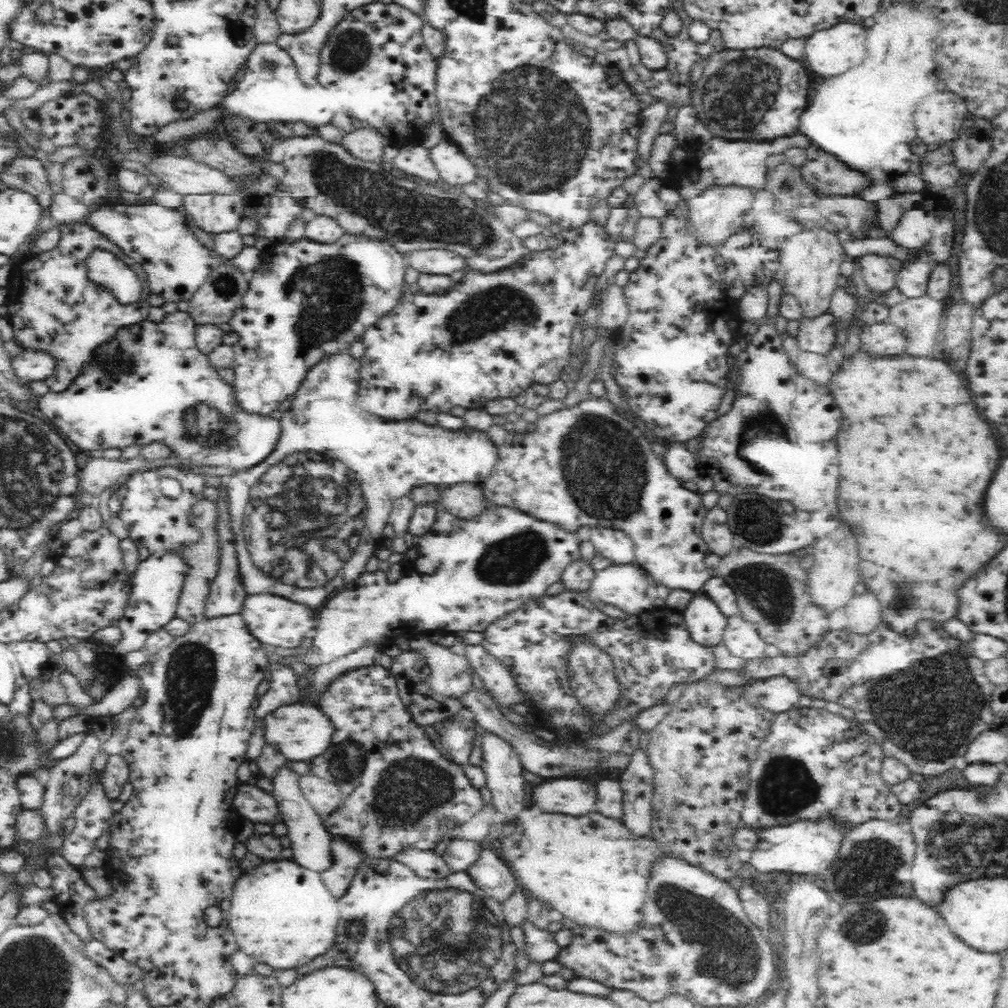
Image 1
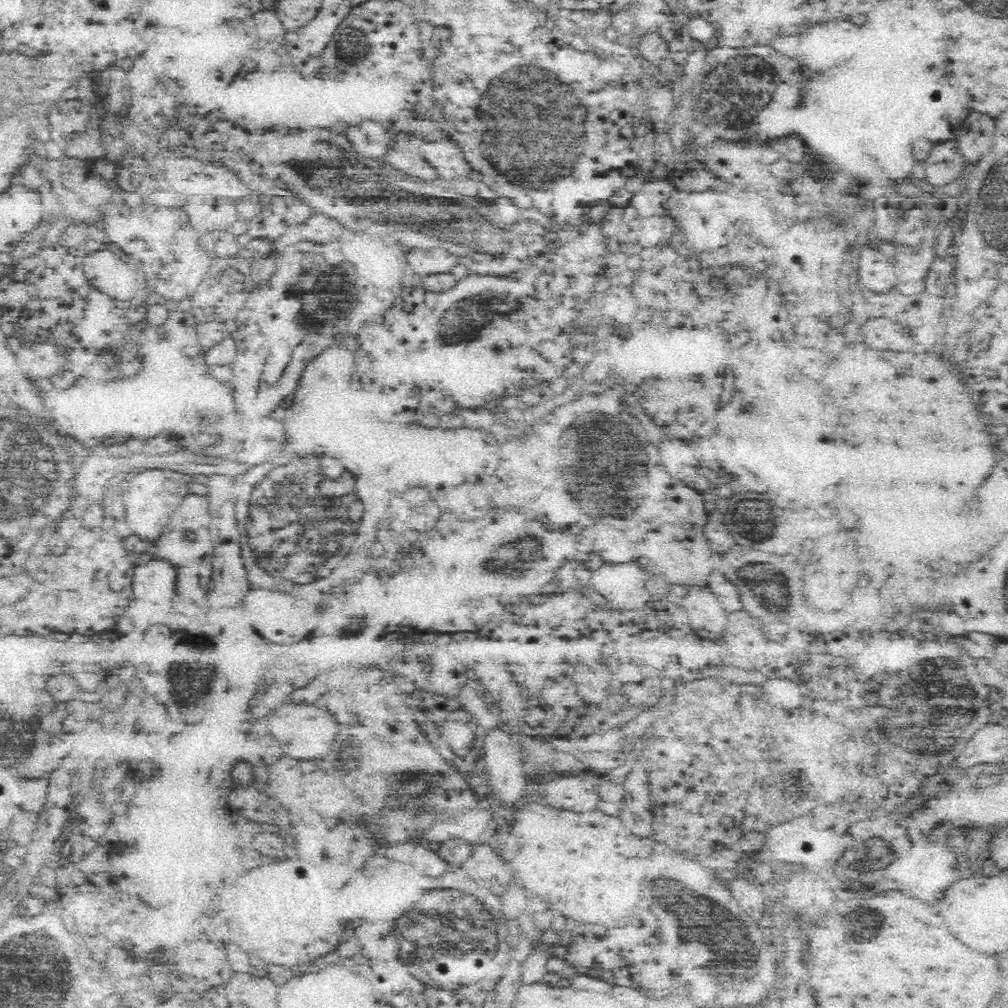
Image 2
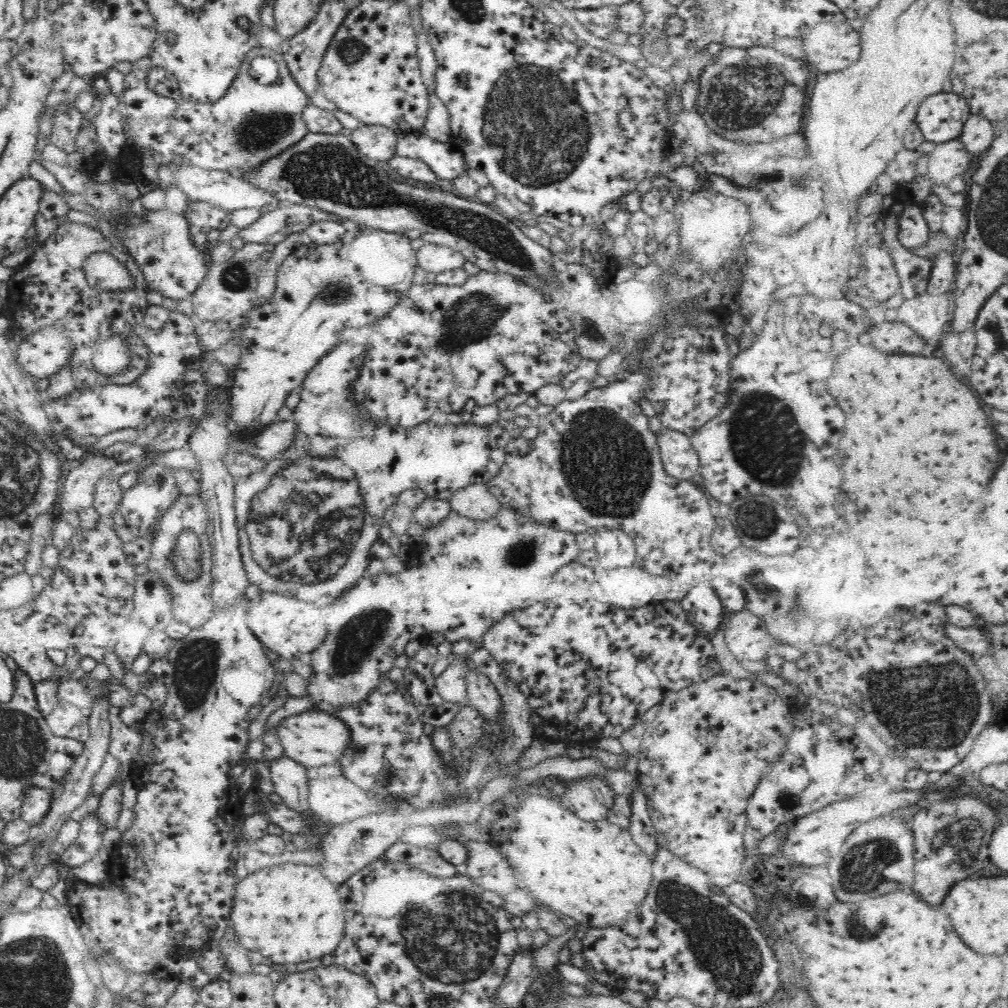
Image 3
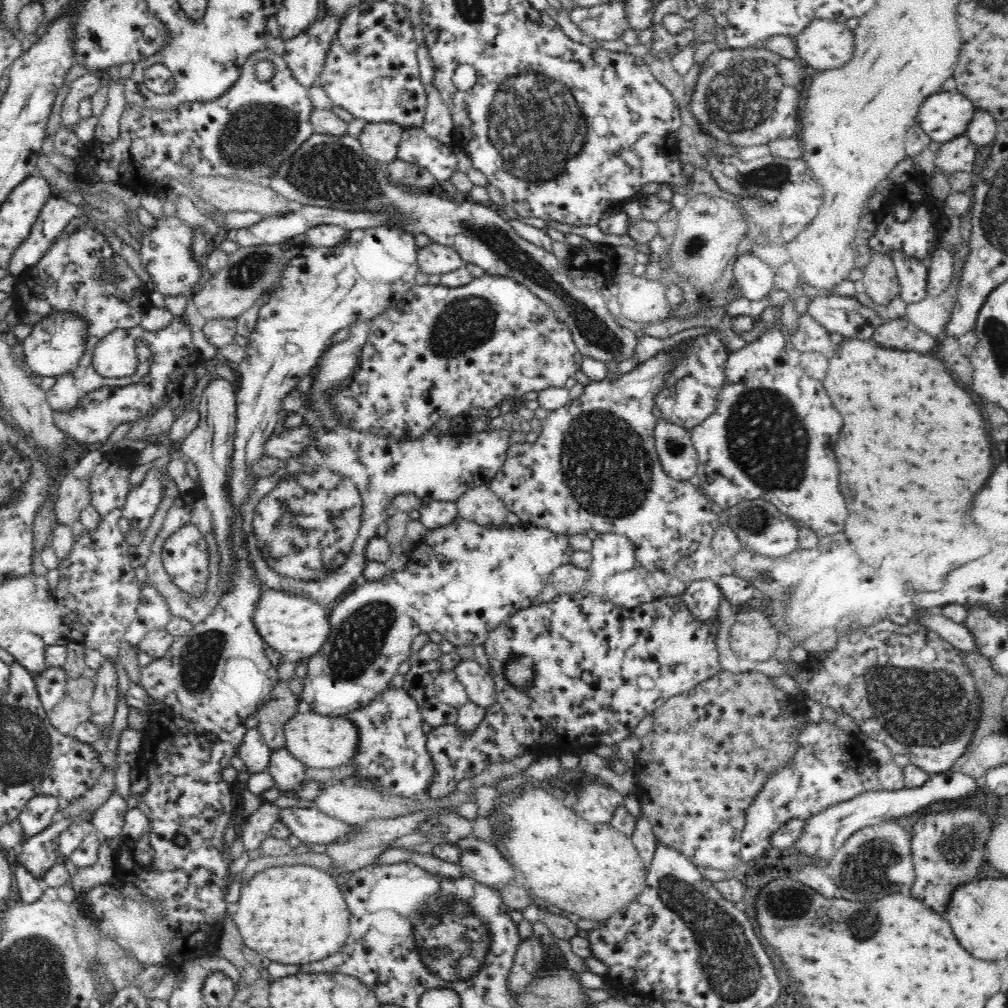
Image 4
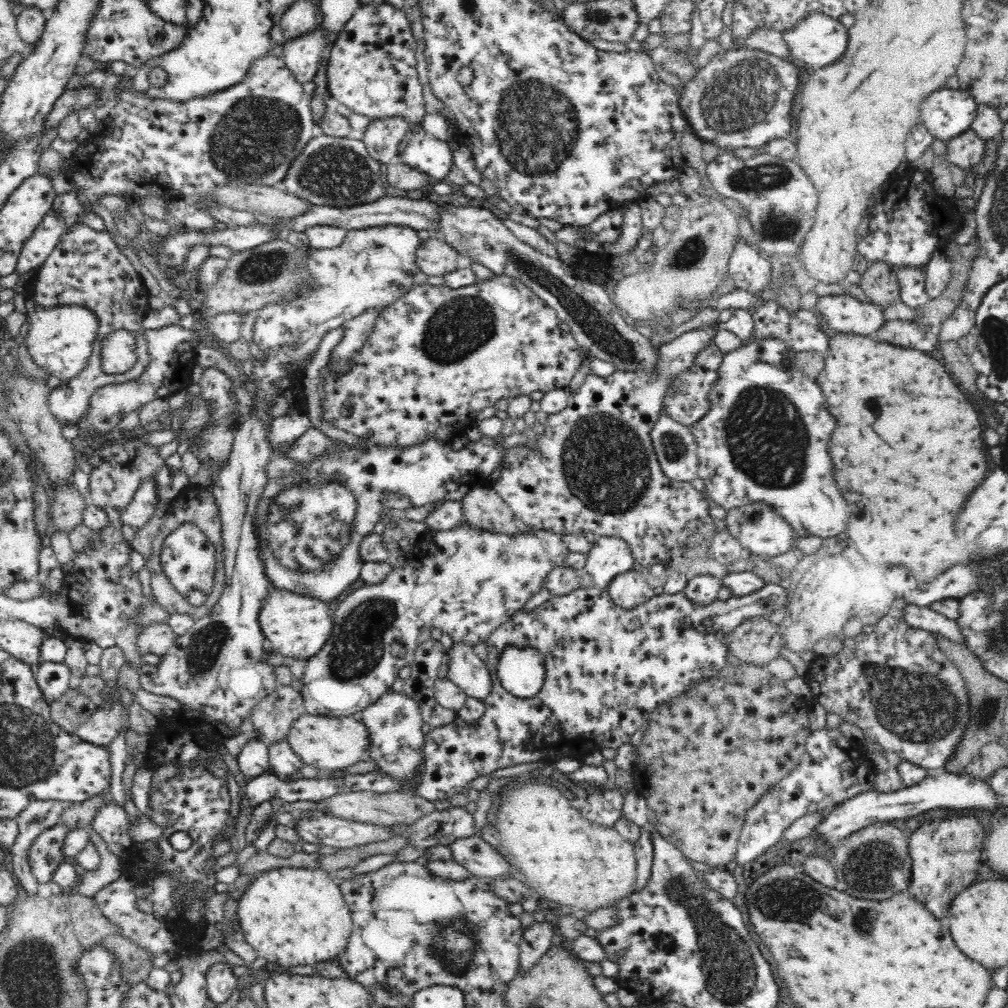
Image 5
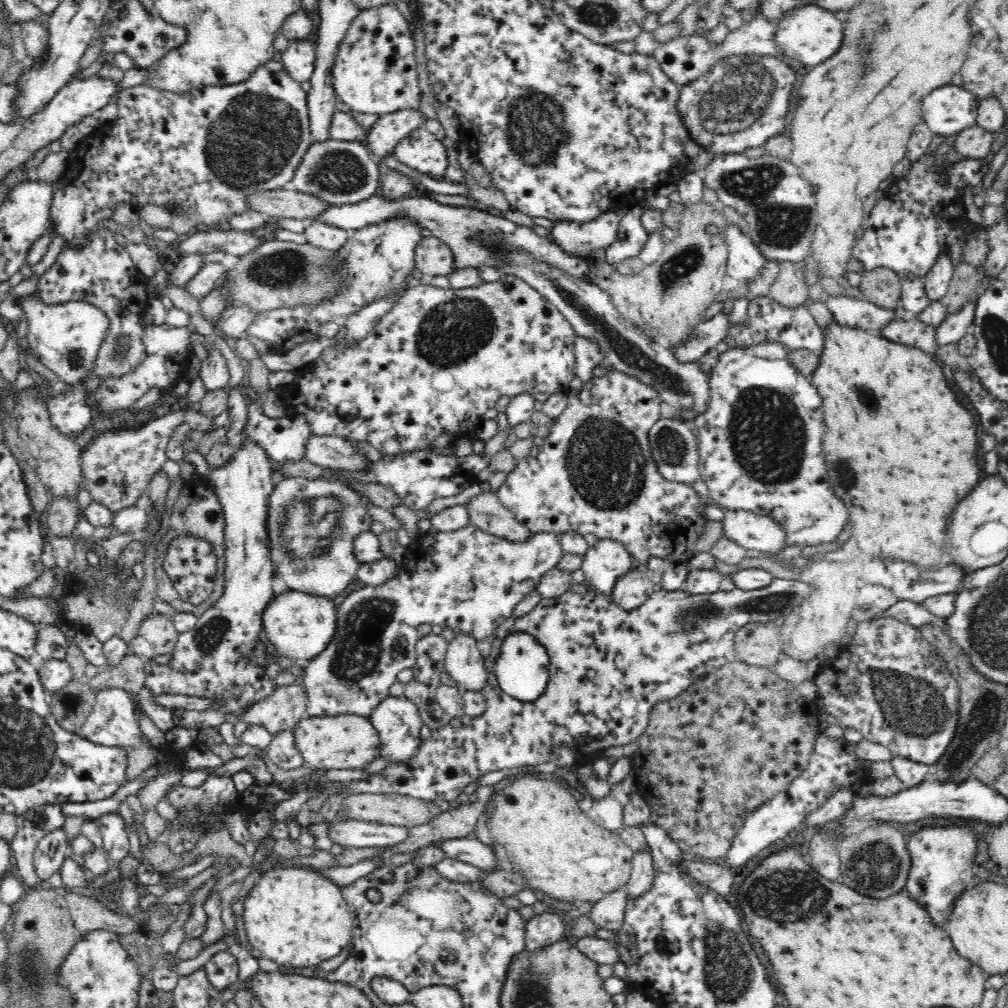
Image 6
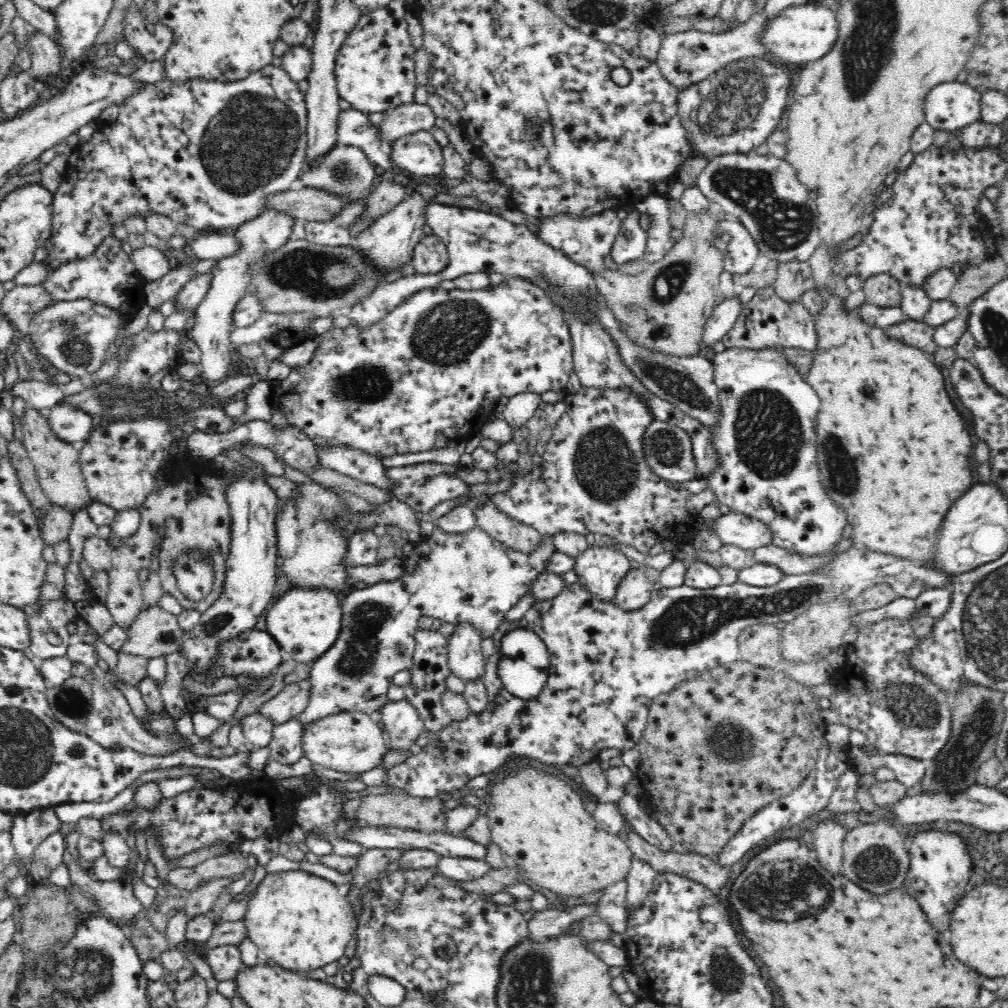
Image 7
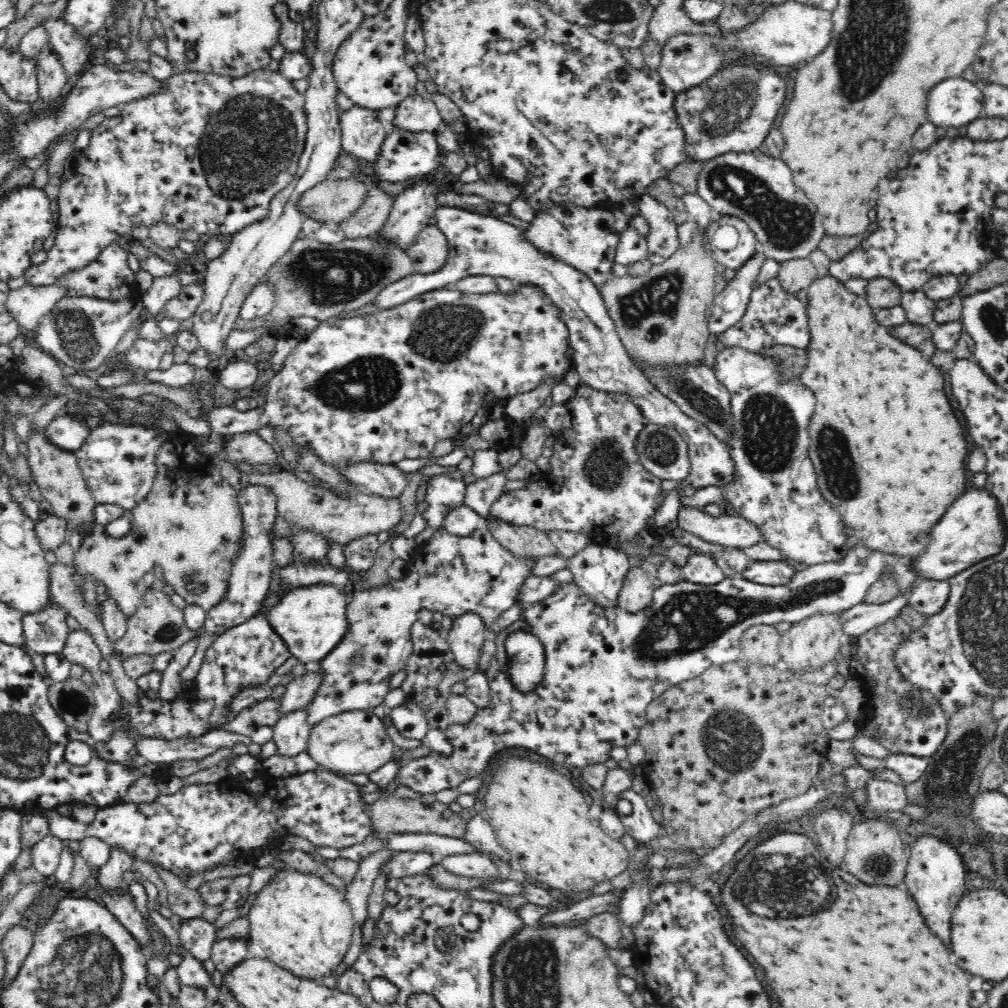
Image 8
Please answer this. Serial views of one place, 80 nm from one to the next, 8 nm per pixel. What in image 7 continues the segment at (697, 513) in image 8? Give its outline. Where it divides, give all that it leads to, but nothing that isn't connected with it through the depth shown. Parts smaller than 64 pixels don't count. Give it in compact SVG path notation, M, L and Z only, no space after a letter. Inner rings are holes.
M730 511L712 521L712 528L723 544L732 544L753 552L760 546L773 544L773 532L767 524L741 512Z

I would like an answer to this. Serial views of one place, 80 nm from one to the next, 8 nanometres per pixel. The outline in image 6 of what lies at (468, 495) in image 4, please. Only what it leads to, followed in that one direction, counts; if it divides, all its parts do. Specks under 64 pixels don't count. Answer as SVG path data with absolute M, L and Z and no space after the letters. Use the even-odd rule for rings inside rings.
M486 488L470 498L465 506L469 524L484 532L512 542L526 540L532 533L526 525L515 519L514 513L500 502L498 495L490 494Z

